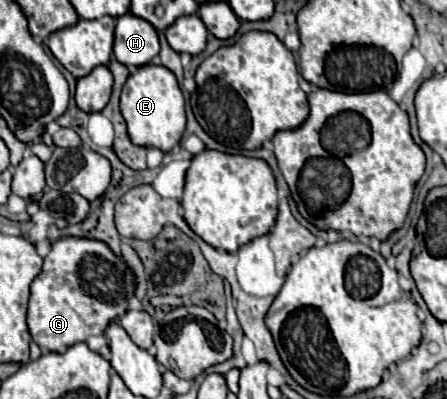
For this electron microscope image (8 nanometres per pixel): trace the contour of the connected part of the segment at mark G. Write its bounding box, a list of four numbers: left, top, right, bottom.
[28,236,136,352]

